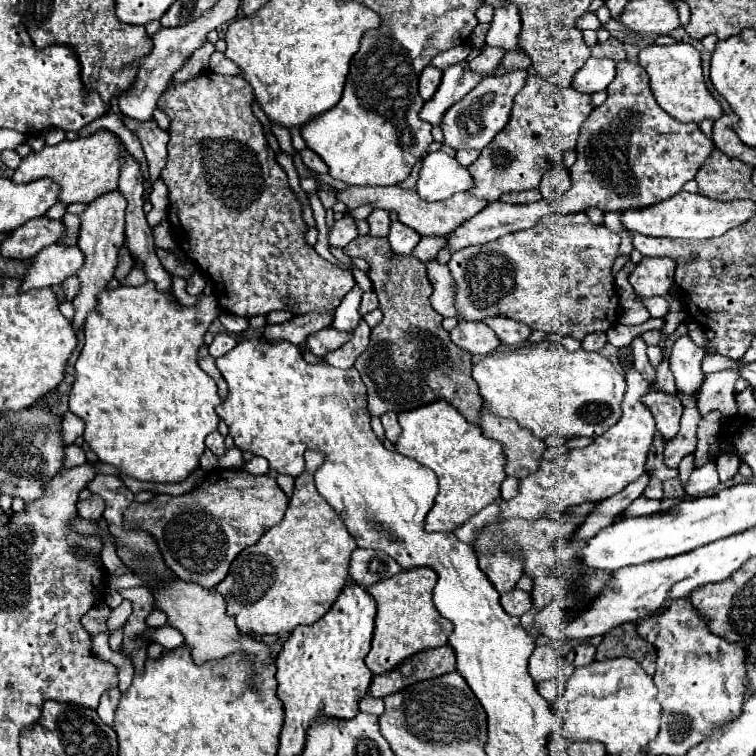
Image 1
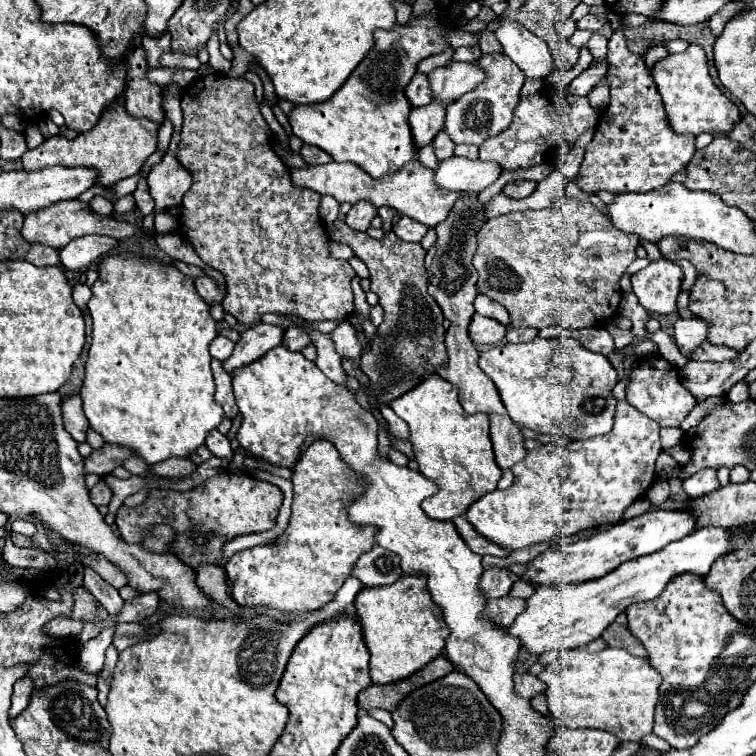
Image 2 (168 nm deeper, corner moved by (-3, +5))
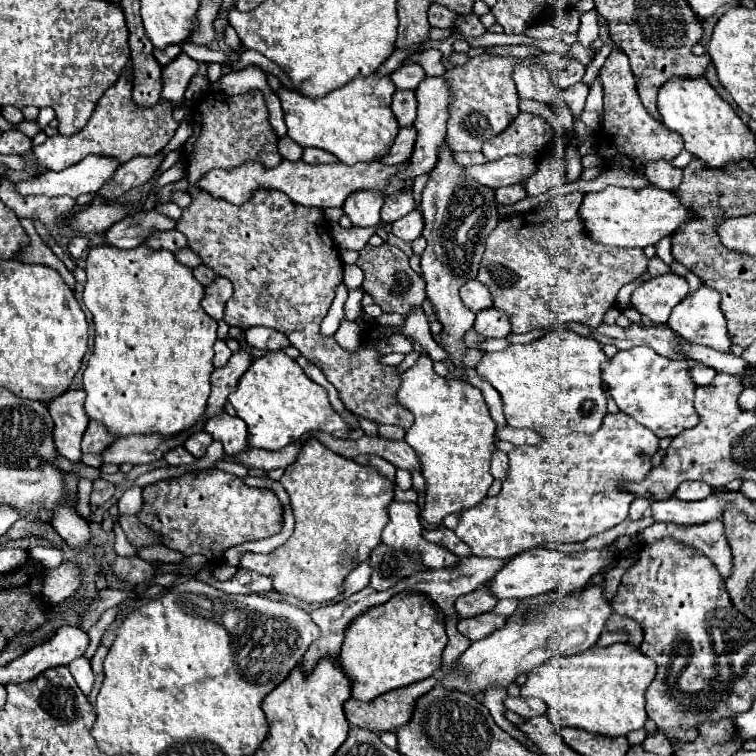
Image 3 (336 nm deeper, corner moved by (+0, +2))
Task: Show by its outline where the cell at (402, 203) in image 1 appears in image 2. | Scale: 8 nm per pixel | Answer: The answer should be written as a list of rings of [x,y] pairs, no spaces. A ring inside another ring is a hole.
[[[418,159],[408,163],[404,171],[396,171],[396,175],[388,175],[388,179],[372,179],[366,171],[360,171],[354,163],[328,163],[328,165],[306,165],[302,169],[290,169],[292,185],[312,189],[320,195],[330,195],[338,203],[358,203],[358,201],[370,201],[376,207],[388,205],[396,209],[400,215],[412,217],[414,221],[436,227],[440,221],[448,217],[448,211],[452,209],[454,201],[460,197],[456,191],[442,191],[432,183],[432,169],[424,167]]]

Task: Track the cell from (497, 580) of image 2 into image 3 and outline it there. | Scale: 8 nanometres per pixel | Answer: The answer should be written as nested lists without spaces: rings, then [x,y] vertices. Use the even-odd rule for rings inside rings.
[[[481,586],[465,596],[459,596],[455,600],[455,610],[459,614],[459,618],[471,618],[483,612],[489,612],[493,606],[497,604],[497,598],[493,598],[493,594],[489,592],[487,586]]]

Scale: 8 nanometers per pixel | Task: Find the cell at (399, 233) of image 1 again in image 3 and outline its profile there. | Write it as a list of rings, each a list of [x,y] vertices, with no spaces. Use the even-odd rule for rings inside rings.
[[[417,210],[405,214],[397,222],[393,222],[393,234],[405,242],[413,242],[423,232],[423,218]]]

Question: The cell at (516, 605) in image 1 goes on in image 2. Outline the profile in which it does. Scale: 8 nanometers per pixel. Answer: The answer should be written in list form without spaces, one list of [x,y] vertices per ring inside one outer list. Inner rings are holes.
[[[500,597],[500,599],[490,599],[482,611],[482,617],[490,619],[494,625],[508,629],[512,621],[516,619],[518,613],[524,611],[524,599],[514,599],[514,597]]]

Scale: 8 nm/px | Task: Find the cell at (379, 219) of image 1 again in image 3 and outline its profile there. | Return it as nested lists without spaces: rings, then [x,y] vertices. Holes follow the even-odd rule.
[[[401,194],[401,198],[387,198],[381,208],[381,222],[383,224],[395,222],[405,214],[409,214],[413,208],[415,208],[415,202],[411,194]]]

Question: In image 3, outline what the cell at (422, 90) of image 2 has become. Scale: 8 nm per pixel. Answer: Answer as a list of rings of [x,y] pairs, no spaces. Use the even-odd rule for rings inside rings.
[[[397,90],[393,94],[393,114],[399,122],[399,126],[411,126],[417,118],[417,100],[415,90]]]

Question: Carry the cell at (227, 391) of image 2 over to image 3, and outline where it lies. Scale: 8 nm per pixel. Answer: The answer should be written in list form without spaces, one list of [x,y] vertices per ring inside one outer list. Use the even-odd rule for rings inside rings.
[[[225,410],[221,414],[215,414],[205,424],[205,430],[213,434],[215,440],[223,442],[223,448],[227,454],[237,454],[247,448],[247,426],[241,422],[241,418],[235,418],[227,414]]]

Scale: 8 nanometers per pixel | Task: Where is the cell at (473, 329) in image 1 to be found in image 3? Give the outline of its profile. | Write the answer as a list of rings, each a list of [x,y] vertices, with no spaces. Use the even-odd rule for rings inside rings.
[[[489,308],[489,310],[481,310],[475,318],[475,332],[483,338],[505,338],[511,332],[509,326],[509,318],[505,318],[505,314],[501,314],[501,310],[497,308]]]

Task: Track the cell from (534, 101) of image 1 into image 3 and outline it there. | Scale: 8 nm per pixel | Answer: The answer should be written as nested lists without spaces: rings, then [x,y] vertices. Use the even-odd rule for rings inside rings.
[[[521,112],[505,132],[489,138],[483,144],[483,154],[487,160],[499,160],[503,156],[531,156],[537,158],[547,142],[553,138],[553,126],[535,114]]]

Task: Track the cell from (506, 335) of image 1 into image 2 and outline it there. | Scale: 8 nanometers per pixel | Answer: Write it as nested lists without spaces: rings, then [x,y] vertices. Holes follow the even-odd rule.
[[[478,293],[476,299],[474,299],[474,307],[476,307],[476,313],[484,315],[484,317],[492,317],[492,319],[498,319],[500,323],[504,323],[506,327],[510,325],[510,319],[508,319],[508,311],[496,303],[494,299],[488,299],[484,293]]]

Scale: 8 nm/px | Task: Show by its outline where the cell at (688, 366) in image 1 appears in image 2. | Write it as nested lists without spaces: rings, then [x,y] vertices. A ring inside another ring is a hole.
[[[690,317],[690,319],[678,319],[674,323],[674,335],[676,335],[676,345],[682,351],[682,355],[690,355],[692,349],[696,349],[708,335],[710,323],[700,319],[700,317]]]

